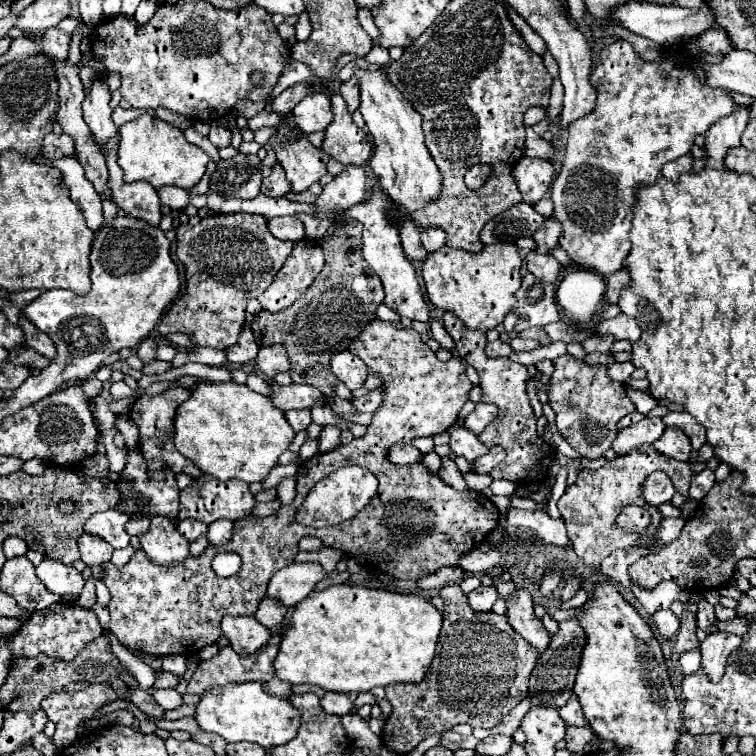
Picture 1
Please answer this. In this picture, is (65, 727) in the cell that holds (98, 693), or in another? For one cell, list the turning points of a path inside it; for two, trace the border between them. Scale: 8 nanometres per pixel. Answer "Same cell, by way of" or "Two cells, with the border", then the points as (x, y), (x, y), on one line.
Same cell, by way of (86, 710)

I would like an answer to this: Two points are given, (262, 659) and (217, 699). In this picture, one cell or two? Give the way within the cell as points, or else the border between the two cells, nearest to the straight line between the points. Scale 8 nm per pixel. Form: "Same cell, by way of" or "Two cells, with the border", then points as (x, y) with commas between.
Two cells, with the border (201, 697), (206, 692), (212, 691), (215, 687), (225, 686), (228, 684), (259, 682), (268, 694), (289, 698)

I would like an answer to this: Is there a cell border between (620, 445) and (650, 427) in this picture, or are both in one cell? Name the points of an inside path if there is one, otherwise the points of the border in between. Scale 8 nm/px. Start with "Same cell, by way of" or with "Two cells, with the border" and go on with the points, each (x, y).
Same cell, by way of (640, 437)

